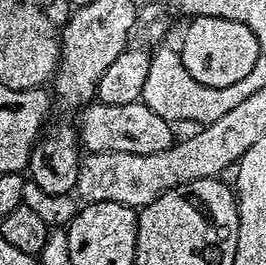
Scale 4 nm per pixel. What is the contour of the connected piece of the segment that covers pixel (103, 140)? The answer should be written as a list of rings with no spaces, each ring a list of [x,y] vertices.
[[[141,101],[126,105],[93,103],[82,108],[80,113],[79,141],[91,153],[127,151],[131,155],[151,155],[175,144],[174,126],[155,115],[155,111],[151,111],[151,107],[147,107]]]

